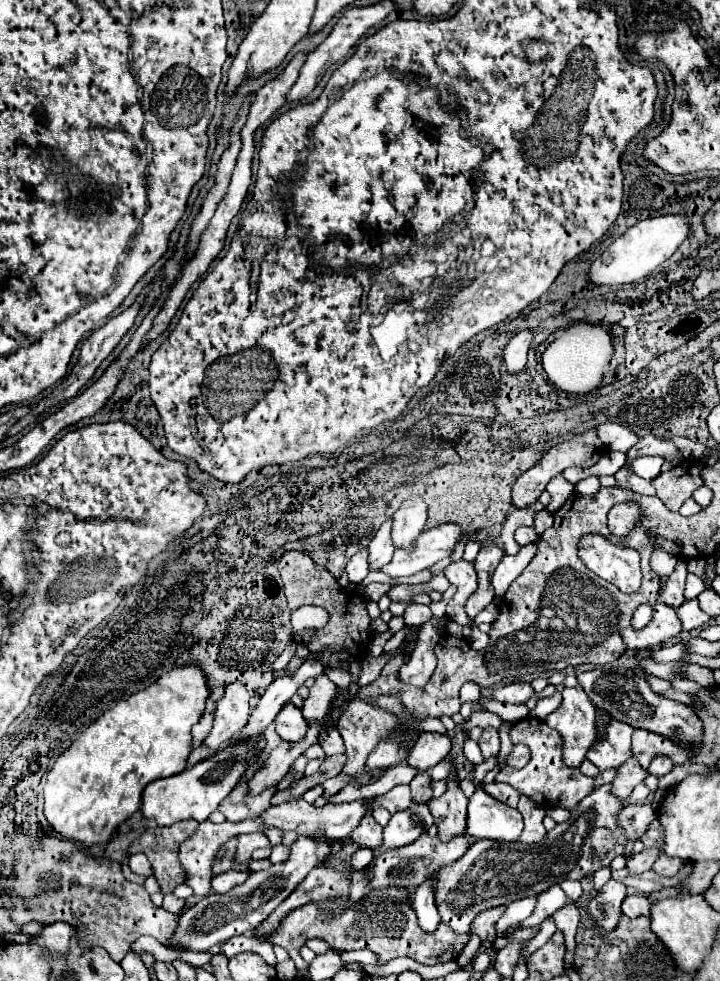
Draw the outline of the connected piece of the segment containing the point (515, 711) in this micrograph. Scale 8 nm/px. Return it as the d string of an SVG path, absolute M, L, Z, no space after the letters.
M490 699L490 701L486 701L484 705L482 705L484 709L488 709L488 711L492 711L492 713L496 713L496 715L500 715L504 721L508 721L508 723L516 723L516 721L520 721L520 719L524 719L524 717L528 717L528 707L524 705L510 705L510 703L498 703L496 699Z

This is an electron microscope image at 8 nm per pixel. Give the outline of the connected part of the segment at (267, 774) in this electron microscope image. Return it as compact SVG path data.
M310 723L310 729L308 729L308 733L306 733L306 737L302 741L298 741L298 743L282 741L268 755L262 771L258 771L258 775L254 775L254 779L250 779L248 795L260 795L264 789L276 785L288 773L288 769L296 761L296 757L302 755L316 741L318 741L318 727L316 727L316 723Z

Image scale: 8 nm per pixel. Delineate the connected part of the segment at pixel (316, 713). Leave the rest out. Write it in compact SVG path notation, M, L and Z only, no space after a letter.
M322 673L320 677L316 677L316 683L314 683L314 687L310 687L310 695L304 701L304 707L302 707L304 717L322 721L328 715L330 703L334 697L338 697L338 687L336 687L336 683L332 683L328 679L326 673Z

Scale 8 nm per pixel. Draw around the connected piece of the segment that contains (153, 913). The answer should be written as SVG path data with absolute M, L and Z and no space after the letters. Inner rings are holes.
M14 835L14 847L18 851L18 863L14 867L16 883L10 891L14 899L14 921L22 925L32 919L42 923L66 921L78 928L81 946L102 947L118 963L140 935L156 937L164 945L170 943L178 915L154 907L146 889L122 875L120 863L90 859L74 841L60 839L58 835L44 835L38 849L32 849L32 845L32 837Z

